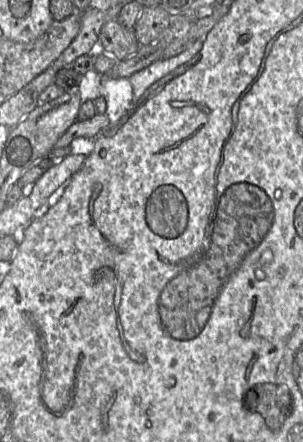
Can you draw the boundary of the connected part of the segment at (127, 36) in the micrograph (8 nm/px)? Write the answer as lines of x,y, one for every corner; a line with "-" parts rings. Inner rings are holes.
116,19
103,25
99,34
99,41
104,49
118,60
124,60
135,54
140,47
133,29
123,26

